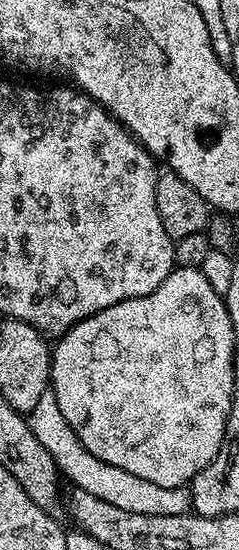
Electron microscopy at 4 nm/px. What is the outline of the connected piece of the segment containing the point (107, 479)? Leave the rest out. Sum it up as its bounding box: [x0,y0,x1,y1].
[27,389,192,515]

